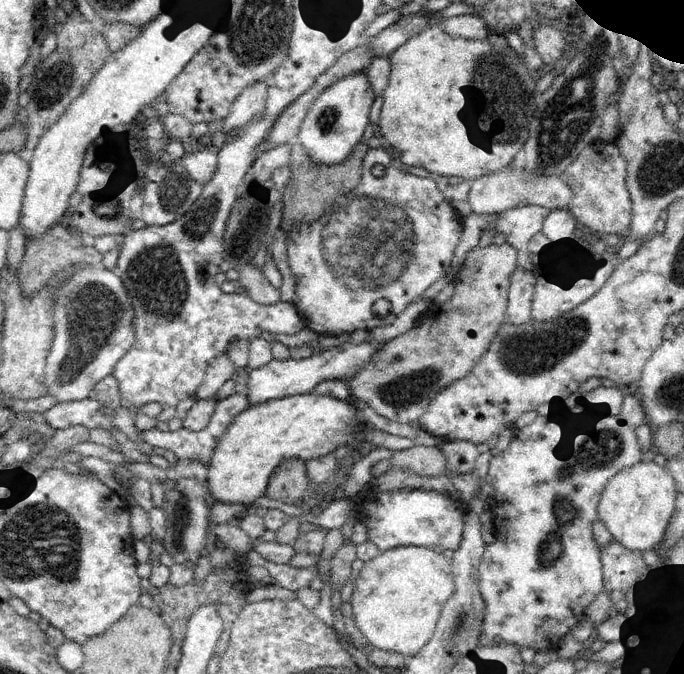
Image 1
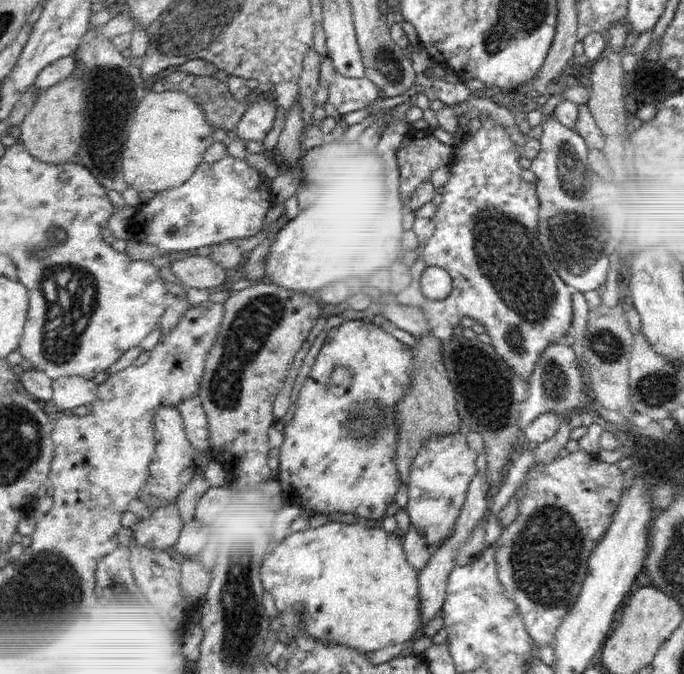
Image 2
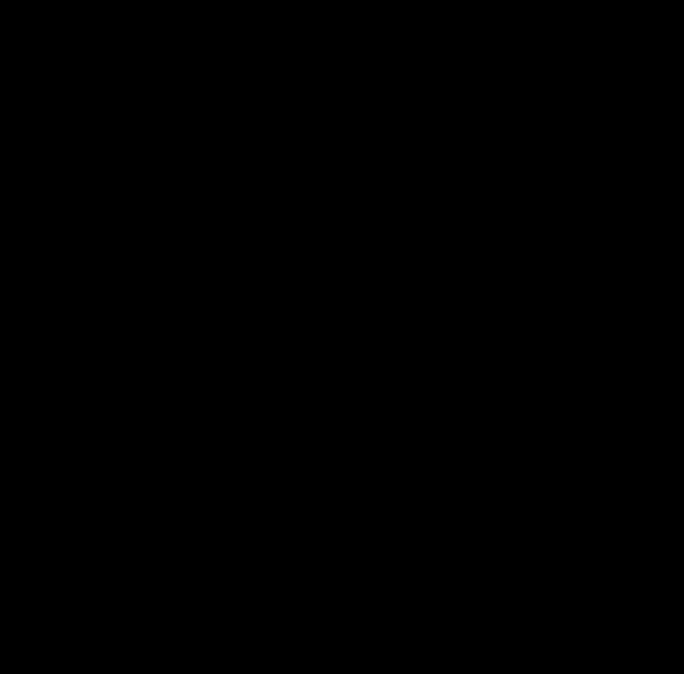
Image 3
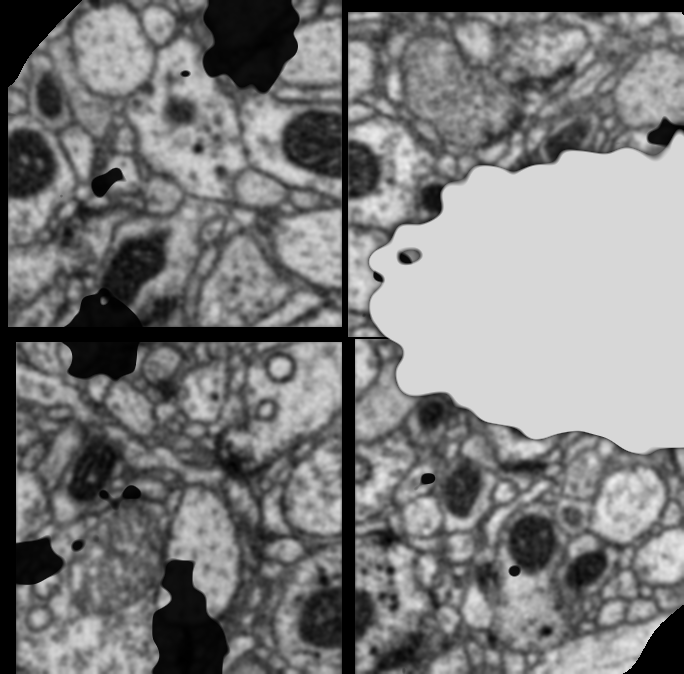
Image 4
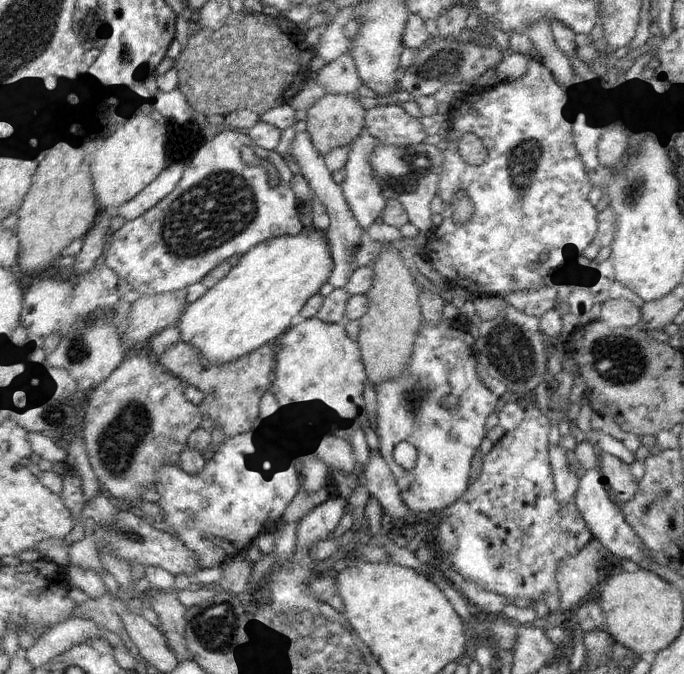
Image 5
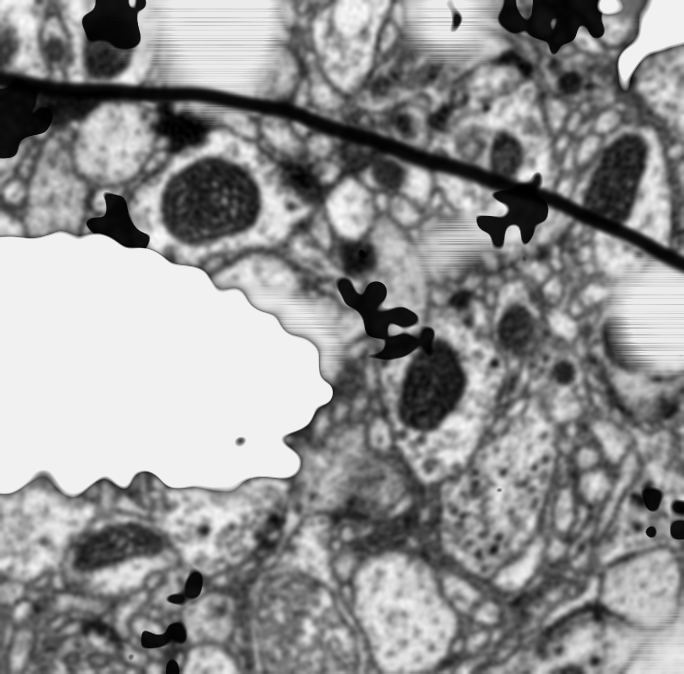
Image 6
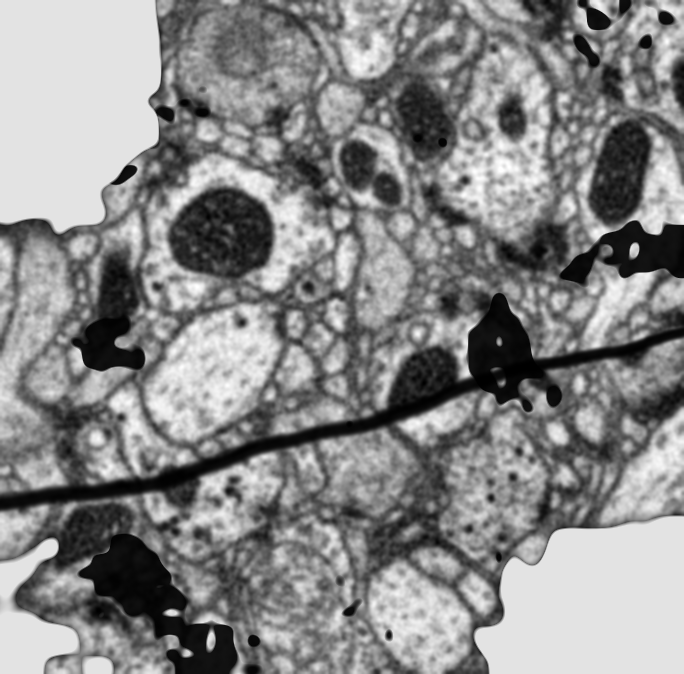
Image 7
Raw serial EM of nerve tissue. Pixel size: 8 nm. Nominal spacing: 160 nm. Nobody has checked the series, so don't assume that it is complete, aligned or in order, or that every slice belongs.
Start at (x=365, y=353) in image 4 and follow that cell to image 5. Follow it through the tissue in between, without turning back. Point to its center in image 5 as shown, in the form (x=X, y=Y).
(x=321, y=376)

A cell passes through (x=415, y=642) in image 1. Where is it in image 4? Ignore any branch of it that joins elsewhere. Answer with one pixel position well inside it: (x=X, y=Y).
(x=328, y=53)

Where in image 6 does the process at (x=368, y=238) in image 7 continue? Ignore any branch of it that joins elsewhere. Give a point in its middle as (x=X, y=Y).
(x=399, y=284)

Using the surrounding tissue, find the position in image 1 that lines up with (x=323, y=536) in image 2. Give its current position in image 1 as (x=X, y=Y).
(x=450, y=163)

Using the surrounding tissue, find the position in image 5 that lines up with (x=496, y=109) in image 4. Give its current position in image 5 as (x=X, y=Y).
(x=273, y=60)

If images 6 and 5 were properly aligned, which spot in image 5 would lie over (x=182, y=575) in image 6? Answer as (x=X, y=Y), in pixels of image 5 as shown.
(x=170, y=574)

